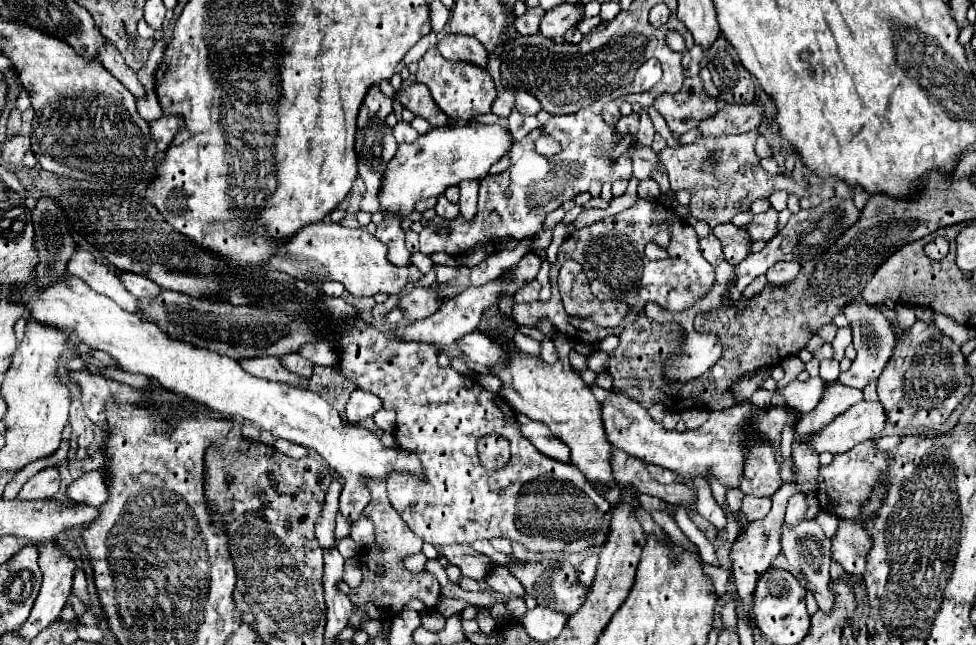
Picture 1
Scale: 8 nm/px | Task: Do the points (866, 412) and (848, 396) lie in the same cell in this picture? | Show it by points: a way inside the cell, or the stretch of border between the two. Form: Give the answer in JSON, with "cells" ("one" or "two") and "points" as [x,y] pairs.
{"cells":"two","points":[[798,441],[821,430],[837,415],[844,413],[855,403],[864,400]]}

